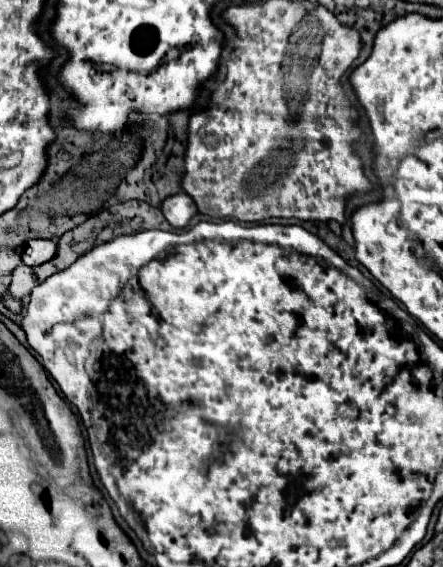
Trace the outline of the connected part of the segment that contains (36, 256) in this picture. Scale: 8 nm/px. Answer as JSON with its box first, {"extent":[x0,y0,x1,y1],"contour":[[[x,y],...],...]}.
{"extent":[21,240,57,266],"contour":[[[31,240],[21,258],[27,266],[39,266],[51,260],[55,256],[55,250],[57,244],[53,240]]]}

